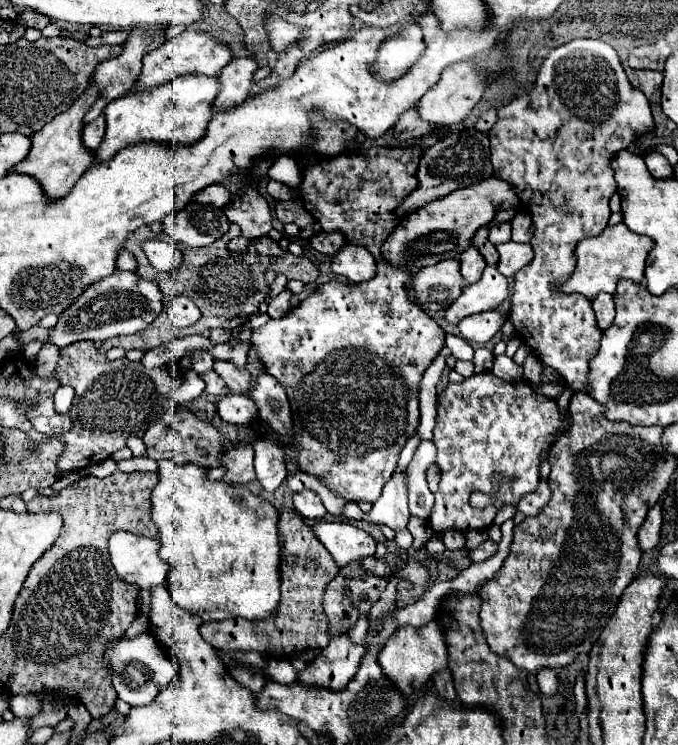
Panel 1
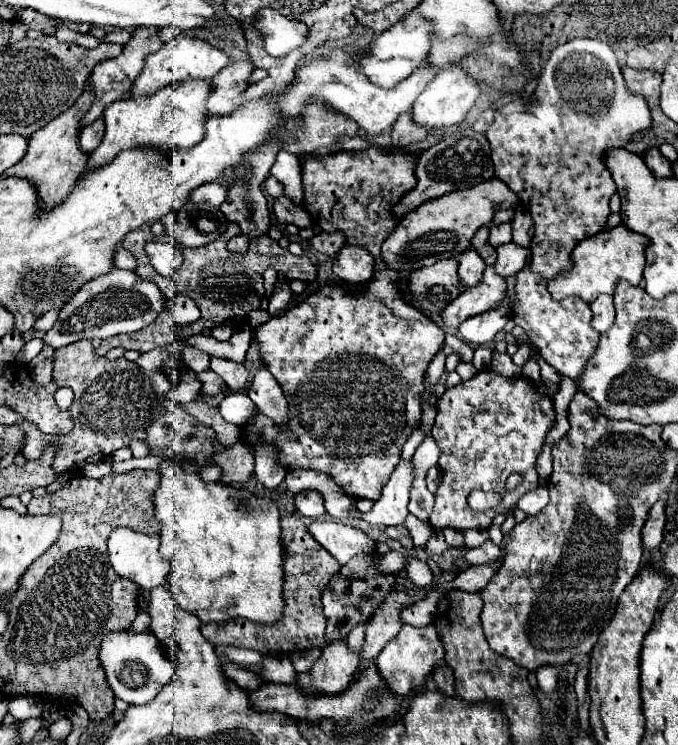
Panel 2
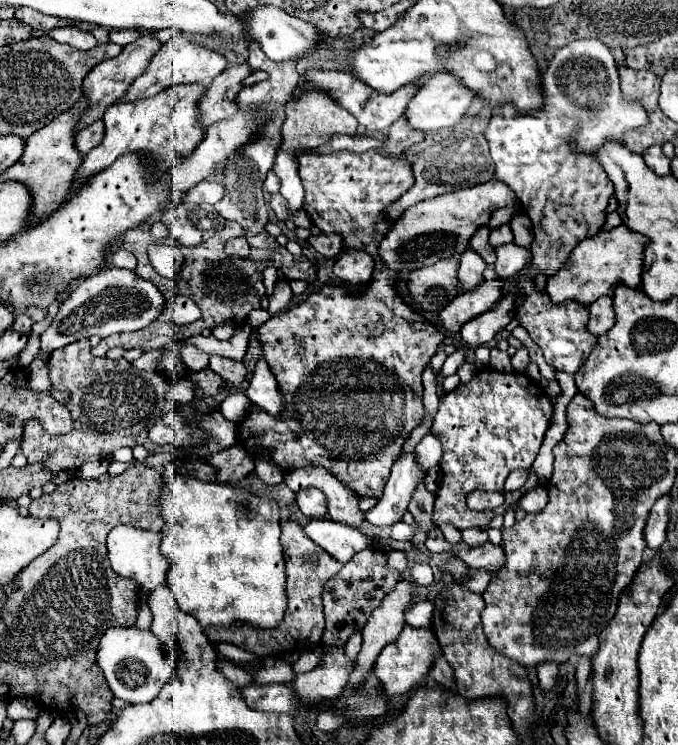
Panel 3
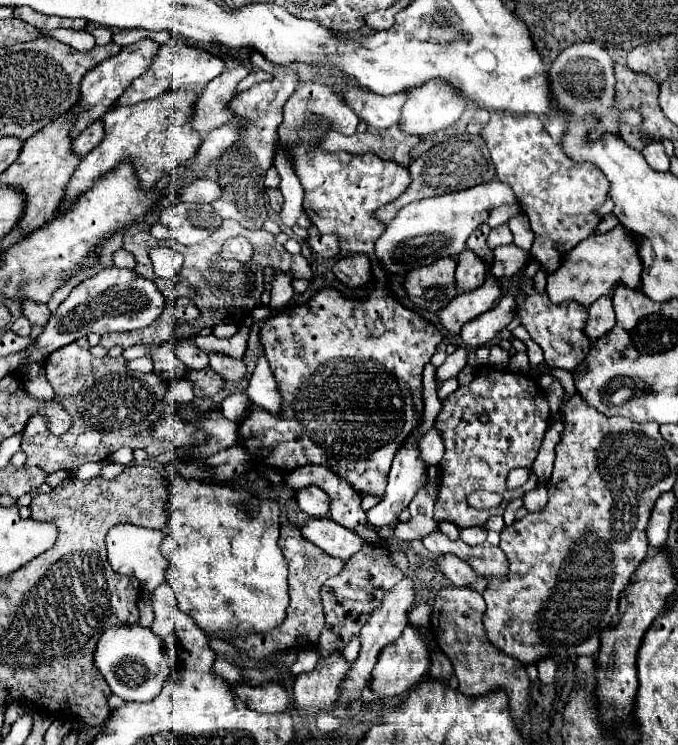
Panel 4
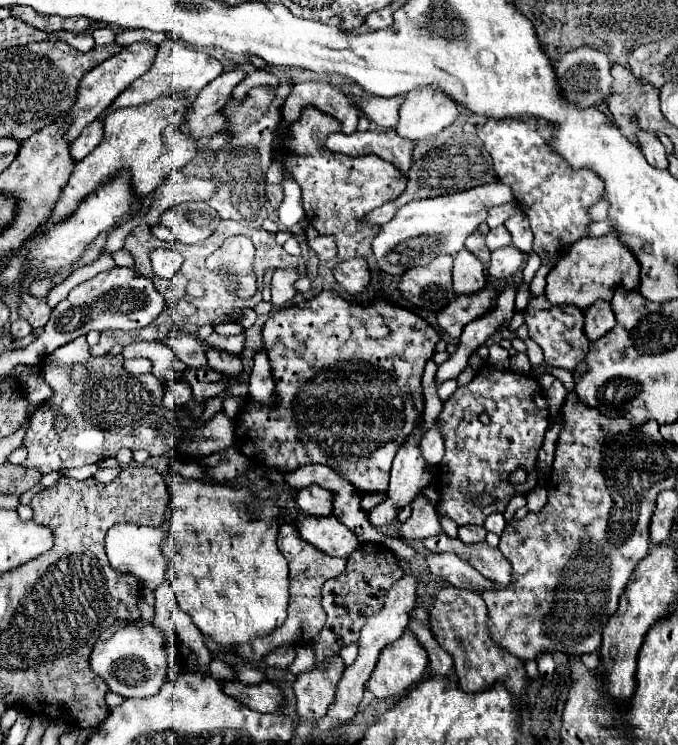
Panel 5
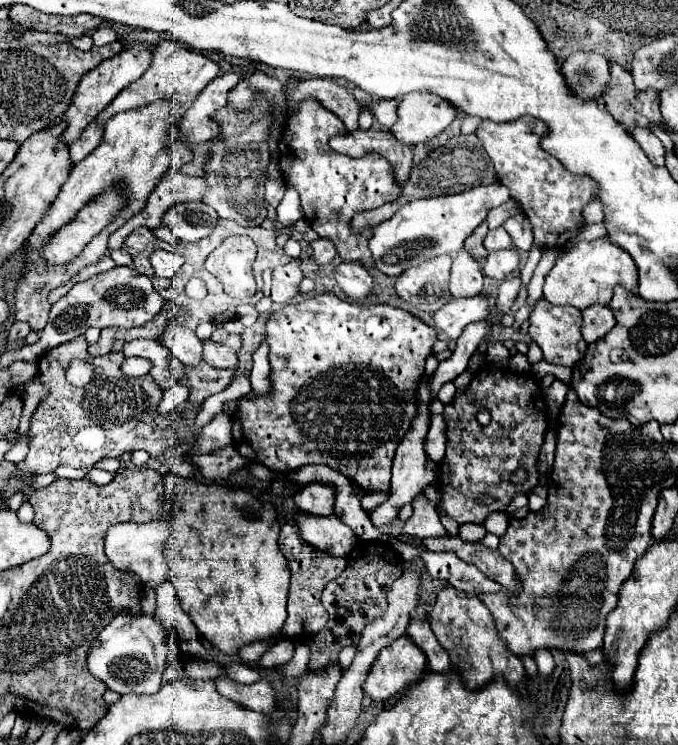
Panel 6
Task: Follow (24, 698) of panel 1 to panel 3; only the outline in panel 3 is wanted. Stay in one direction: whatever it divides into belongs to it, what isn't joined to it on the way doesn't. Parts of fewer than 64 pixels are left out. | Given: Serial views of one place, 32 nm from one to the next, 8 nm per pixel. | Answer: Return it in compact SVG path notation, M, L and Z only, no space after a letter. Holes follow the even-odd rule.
M14 698L8 702L8 718L20 720L20 718L36 718L40 714L40 708L36 700L32 698Z

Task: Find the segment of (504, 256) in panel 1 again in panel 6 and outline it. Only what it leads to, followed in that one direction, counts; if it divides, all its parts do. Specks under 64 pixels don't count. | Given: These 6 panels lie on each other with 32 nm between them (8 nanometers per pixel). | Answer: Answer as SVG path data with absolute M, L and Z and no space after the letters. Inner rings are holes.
M502 250L496 254L488 254L484 266L482 266L482 274L500 282L504 280L510 272L514 272L518 268L518 252L516 250Z

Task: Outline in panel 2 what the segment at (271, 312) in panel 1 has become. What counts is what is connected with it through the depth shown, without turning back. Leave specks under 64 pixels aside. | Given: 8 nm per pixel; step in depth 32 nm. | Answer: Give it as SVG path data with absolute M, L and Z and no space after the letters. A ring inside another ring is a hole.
M288 282L280 284L280 286L276 288L276 292L272 294L272 298L270 298L270 304L268 304L268 314L270 314L270 316L278 316L282 310L286 310L286 308L288 308L290 298L292 298L292 290L290 290Z

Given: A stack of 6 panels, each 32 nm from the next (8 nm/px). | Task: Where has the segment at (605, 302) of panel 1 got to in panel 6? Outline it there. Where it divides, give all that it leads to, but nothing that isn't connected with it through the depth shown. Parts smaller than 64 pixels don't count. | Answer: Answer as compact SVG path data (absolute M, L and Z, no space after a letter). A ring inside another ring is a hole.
M590 306L588 310L582 312L582 338L584 342L592 344L600 340L608 330L614 326L614 314L608 306Z

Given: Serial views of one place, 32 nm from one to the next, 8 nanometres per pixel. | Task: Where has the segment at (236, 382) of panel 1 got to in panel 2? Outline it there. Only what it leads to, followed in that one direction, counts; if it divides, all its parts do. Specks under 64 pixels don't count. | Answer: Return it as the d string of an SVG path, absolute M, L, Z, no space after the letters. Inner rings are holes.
M212 356L210 360L210 368L220 376L224 378L226 386L230 390L246 390L248 388L248 370L238 364L238 362L230 362L226 358L216 358Z

